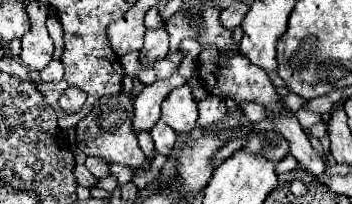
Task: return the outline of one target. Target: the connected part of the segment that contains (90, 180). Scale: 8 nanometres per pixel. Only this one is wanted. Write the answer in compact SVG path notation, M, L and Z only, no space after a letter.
M75 165L75 169L73 169L73 173L75 173L75 177L77 177L77 183L79 185L85 185L85 187L93 187L95 183L97 183L97 179L85 169L85 165Z

